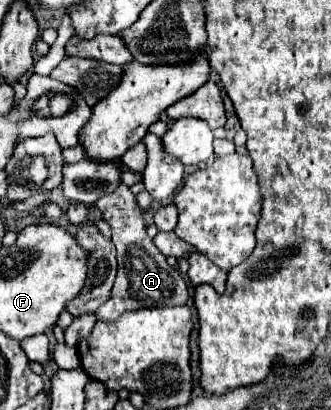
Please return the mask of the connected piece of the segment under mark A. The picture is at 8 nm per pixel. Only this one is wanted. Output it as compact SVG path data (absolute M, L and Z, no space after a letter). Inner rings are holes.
M118 184L112 194L102 196L96 202L104 220L112 228L112 242L118 250L118 274L112 288L110 300L96 310L98 320L118 320L124 312L140 310L140 308L172 308L186 304L188 286L178 270L174 270L160 250L154 246L152 238L146 234L146 226L142 220L142 208L136 204L136 196L130 192L126 184Z

